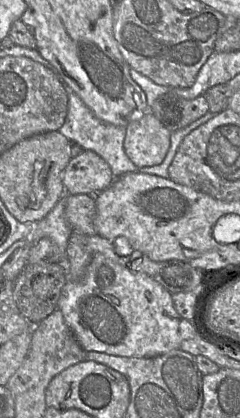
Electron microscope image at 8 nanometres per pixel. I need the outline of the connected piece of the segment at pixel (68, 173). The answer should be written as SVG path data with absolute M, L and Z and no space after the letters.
M84 150L71 158L63 171L63 185L68 195L96 195L114 181L109 164L97 153Z

